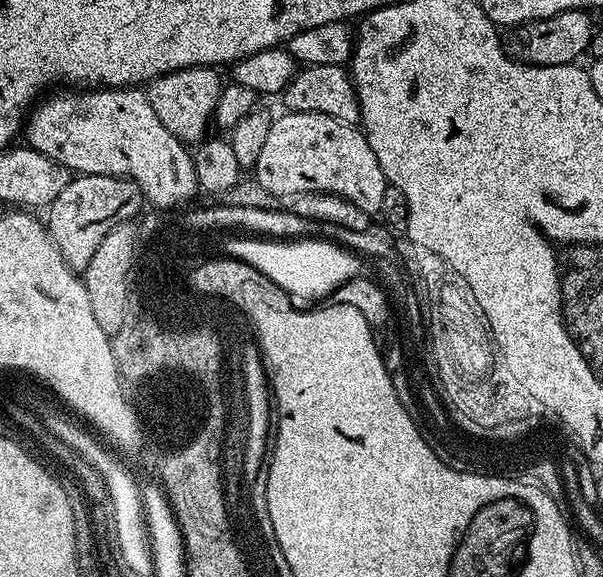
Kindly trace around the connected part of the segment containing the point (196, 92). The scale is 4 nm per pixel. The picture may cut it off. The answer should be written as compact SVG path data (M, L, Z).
M187 67L160 75L147 84L146 94L150 109L185 145L196 145L209 134L208 123L213 122L218 97L225 84L220 80L221 72L215 67Z

